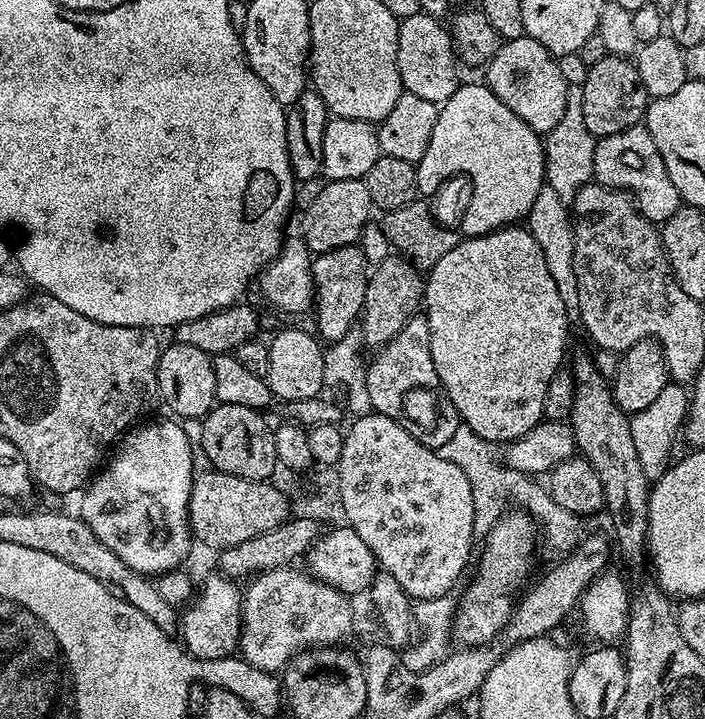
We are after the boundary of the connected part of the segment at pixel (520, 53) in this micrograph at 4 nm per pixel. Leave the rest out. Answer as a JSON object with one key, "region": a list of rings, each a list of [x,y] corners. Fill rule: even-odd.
{"region":[[[522,35],[503,41],[497,53],[488,59],[482,73],[488,89],[535,132],[547,134],[554,130],[562,114],[566,114],[568,83],[562,78],[560,61],[534,38]]]}

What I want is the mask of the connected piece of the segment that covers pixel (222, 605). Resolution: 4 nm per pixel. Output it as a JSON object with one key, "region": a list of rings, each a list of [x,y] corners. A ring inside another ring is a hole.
{"region":[[[215,574],[208,576],[199,585],[194,599],[183,609],[178,620],[178,632],[182,644],[200,662],[233,655],[240,646],[240,628],[244,625],[242,588],[235,579]]]}

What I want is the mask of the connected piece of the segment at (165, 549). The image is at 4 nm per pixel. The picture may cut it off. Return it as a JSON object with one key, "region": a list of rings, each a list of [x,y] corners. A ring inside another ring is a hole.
{"region":[[[167,419],[156,420],[153,424],[141,423],[123,433],[119,441],[120,449],[111,453],[112,461],[110,456],[107,463],[95,473],[91,483],[83,489],[84,497],[78,509],[80,519],[88,523],[90,530],[98,534],[103,544],[110,546],[110,550],[114,550],[114,554],[118,554],[118,558],[122,558],[122,562],[126,562],[132,570],[138,570],[149,578],[177,571],[194,545],[192,524],[188,520],[194,479],[190,438],[186,436],[183,423]]]}

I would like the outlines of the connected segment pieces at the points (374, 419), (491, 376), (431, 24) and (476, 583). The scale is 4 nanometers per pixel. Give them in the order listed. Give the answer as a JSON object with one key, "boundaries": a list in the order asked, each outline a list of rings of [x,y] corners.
{"boundaries":[[[[369,411],[367,415],[358,417],[346,428],[342,458],[334,468],[340,479],[338,497],[345,508],[347,527],[354,529],[358,538],[370,546],[377,565],[390,573],[413,601],[447,596],[468,564],[476,536],[476,511],[470,482],[454,462],[442,458],[437,449],[427,448],[423,439],[410,434],[401,421],[381,412]]],[[[509,226],[506,228],[499,228],[494,230],[490,234],[485,236],[469,236],[467,238],[461,239],[454,246],[454,250],[450,250],[450,254],[442,254],[442,258],[438,258],[438,262],[433,268],[427,273],[426,283],[424,285],[424,302],[422,305],[423,315],[428,318],[428,325],[430,326],[430,354],[434,358],[434,370],[438,370],[438,378],[440,379],[440,386],[443,392],[448,395],[450,402],[454,402],[456,407],[456,413],[460,415],[460,419],[466,426],[470,426],[470,430],[474,430],[474,434],[478,434],[478,438],[487,440],[489,445],[499,446],[507,445],[509,442],[522,438],[527,432],[536,424],[539,424],[541,420],[544,419],[544,403],[546,402],[546,386],[550,386],[550,378],[554,378],[556,372],[561,371],[563,362],[566,360],[566,352],[564,356],[564,347],[568,344],[568,316],[570,316],[570,310],[562,302],[562,297],[558,294],[558,287],[556,287],[554,278],[550,276],[549,267],[546,266],[546,261],[542,256],[542,249],[535,242],[534,238],[531,236],[527,227],[524,226]]],[[[419,11],[415,16],[406,16],[400,20],[398,34],[398,58],[396,65],[404,83],[404,91],[418,94],[418,98],[426,98],[437,106],[445,104],[458,87],[456,80],[456,64],[458,55],[453,47],[453,39],[449,29],[444,28],[441,21],[434,16],[428,16]]],[[[512,510],[501,516],[488,535],[483,537],[484,553],[480,556],[476,577],[465,590],[464,597],[459,597],[454,617],[455,631],[465,632],[465,645],[485,643],[489,639],[487,636],[492,636],[495,632],[497,635],[498,629],[512,615],[514,597],[529,583],[528,571],[532,568],[532,551],[536,548],[536,540],[538,544],[538,532],[533,522],[527,512]]]]}

